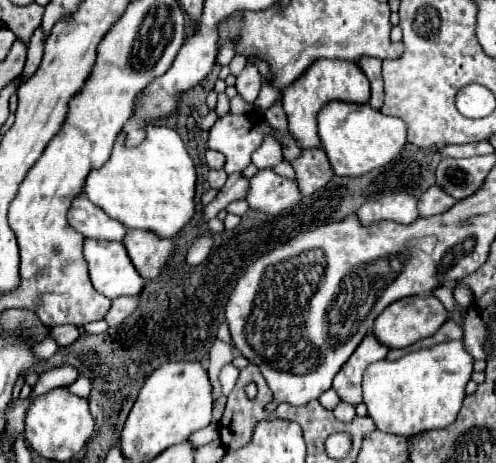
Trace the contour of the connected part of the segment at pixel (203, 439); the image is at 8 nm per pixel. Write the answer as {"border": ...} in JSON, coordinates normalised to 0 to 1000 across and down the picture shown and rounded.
{"border":[[[425,914],[423,918],[391,933],[379,948],[379,955],[391,963],[413,961],[442,946],[440,916]]]}

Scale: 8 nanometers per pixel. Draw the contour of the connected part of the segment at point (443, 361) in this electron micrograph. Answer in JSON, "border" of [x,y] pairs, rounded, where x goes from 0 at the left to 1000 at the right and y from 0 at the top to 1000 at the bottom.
{"border":[[[899,737],[899,741],[883,741],[875,749],[863,749],[863,754],[831,758],[802,780],[774,775],[774,780],[750,784],[738,797],[734,823],[730,823],[742,901],[754,909],[762,931],[790,935],[790,940],[827,944],[827,940],[843,940],[843,935],[867,931],[867,927],[895,927],[923,901],[931,862],[935,862],[935,840],[952,810],[952,784],[956,784],[956,775],[935,754],[931,737]]]}

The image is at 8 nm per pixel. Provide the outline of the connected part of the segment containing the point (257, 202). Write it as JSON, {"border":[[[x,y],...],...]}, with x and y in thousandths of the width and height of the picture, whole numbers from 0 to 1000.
{"border":[[[528,365],[512,382],[500,387],[496,434],[504,451],[524,456],[532,464],[565,464],[609,430],[601,395],[593,387],[577,387],[556,378],[548,365]]]}

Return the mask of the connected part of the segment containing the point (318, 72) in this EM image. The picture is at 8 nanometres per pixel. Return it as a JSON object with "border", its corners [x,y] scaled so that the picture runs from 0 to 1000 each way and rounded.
{"border":[[[645,127],[637,132],[597,179],[573,192],[573,240],[581,253],[581,283],[601,305],[605,322],[649,317],[641,296],[641,244],[665,218],[698,218],[698,222],[742,222],[746,184],[722,136],[685,132],[685,127]]]}

